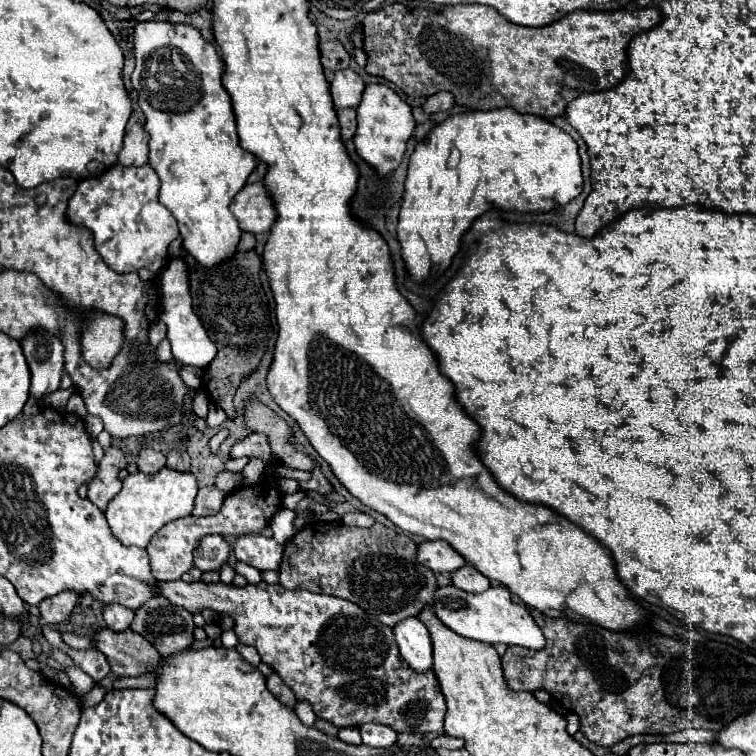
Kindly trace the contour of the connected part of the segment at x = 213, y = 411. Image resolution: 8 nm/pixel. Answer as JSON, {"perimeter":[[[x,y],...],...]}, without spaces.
{"perimeter":[[[212,404],[212,406],[210,406],[210,414],[208,414],[206,422],[208,422],[208,426],[210,426],[210,428],[218,428],[226,418],[228,418],[228,416],[226,416],[226,412],[224,412],[222,408],[218,408],[216,404]]]}

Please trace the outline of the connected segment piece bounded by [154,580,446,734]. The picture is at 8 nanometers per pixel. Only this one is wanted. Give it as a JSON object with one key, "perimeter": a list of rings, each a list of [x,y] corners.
{"perimeter":[[[156,580],[154,586],[156,594],[168,598],[172,604],[186,608],[192,614],[210,608],[218,614],[232,616],[236,620],[234,630],[238,634],[238,640],[242,644],[254,646],[262,662],[274,668],[274,672],[294,690],[298,700],[310,702],[318,718],[330,720],[338,728],[356,728],[366,722],[378,722],[394,728],[396,732],[444,734],[446,702],[434,672],[428,670],[424,674],[416,674],[408,668],[408,664],[402,664],[392,628],[382,624],[376,616],[368,616],[358,604],[352,604],[350,600],[338,596],[314,594],[308,590],[286,590],[280,584],[266,582],[236,588],[222,582],[186,584],[184,580]]]}

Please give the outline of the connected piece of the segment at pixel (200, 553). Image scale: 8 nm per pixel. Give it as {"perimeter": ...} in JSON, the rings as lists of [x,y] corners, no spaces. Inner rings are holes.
{"perimeter":[[[210,534],[198,542],[194,550],[194,566],[200,568],[202,572],[220,570],[220,566],[228,562],[228,556],[230,556],[228,542],[218,534]]]}

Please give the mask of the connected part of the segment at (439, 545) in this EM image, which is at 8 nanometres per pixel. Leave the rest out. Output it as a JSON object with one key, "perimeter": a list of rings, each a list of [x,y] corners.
{"perimeter":[[[424,540],[418,546],[418,562],[430,568],[432,572],[440,574],[450,574],[466,564],[466,560],[448,544],[448,542],[434,542],[434,540]]]}

